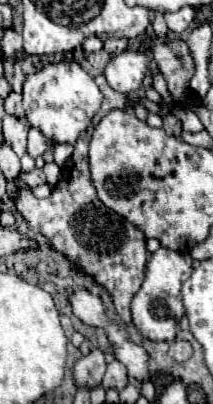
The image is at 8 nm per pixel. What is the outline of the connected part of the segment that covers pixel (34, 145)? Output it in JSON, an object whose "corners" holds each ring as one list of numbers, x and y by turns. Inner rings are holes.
{"corners":[[30,129,28,133,28,155,30,157,38,157,38,155,44,155,46,151,52,151,56,147,56,141,46,137,40,129]]}

